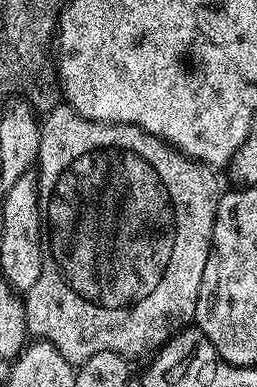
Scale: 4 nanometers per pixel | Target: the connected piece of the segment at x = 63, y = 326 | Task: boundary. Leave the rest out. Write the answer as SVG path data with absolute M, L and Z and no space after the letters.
M58 105L40 120L41 144L37 154L40 193L43 200L43 223L47 234L43 239L43 269L39 281L27 288L25 316L30 336L50 343L69 363L86 363L95 353L114 351L117 355L134 357L156 352L165 346L170 338L194 322L193 314L197 308L197 294L203 281L203 273L209 264L209 249L213 246L213 226L217 216L218 172L208 163L191 159L178 151L171 143L157 135L152 135L135 127L132 123L97 123L93 119L84 119L74 107Z

